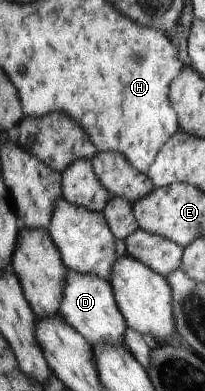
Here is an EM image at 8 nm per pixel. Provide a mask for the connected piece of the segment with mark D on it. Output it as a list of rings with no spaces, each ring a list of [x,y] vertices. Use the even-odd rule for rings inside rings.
[[[68,270],[64,285],[64,296],[62,296],[58,313],[91,345],[106,342],[125,347],[123,335],[127,323],[118,309],[108,280],[94,274],[81,274],[74,270]]]

